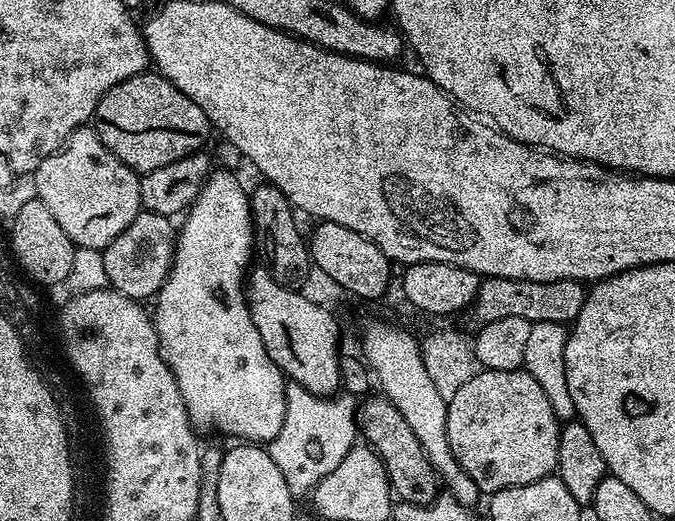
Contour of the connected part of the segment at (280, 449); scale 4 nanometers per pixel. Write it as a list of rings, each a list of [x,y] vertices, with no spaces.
[[[294,383],[285,387],[284,397],[286,414],[282,430],[267,441],[266,447],[270,458],[274,458],[274,466],[282,470],[282,478],[286,478],[293,497],[300,498],[303,492],[311,493],[317,482],[336,469],[338,454],[350,451],[357,443],[358,408],[343,395],[319,396]]]

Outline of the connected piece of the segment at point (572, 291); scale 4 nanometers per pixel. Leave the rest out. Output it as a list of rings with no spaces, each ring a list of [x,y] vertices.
[[[490,276],[481,279],[480,289],[470,305],[470,312],[476,315],[477,325],[498,322],[498,318],[526,318],[533,322],[554,322],[571,325],[582,310],[586,288],[578,280],[555,280],[554,282],[534,282]]]

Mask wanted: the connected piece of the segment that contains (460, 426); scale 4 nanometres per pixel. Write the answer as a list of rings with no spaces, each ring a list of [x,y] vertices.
[[[489,368],[479,370],[448,400],[446,438],[450,442],[450,450],[460,464],[462,471],[470,474],[470,478],[474,478],[474,482],[484,494],[491,494],[510,486],[526,486],[530,482],[538,482],[542,478],[553,475],[558,462],[558,442],[560,441],[561,427],[561,421],[557,420],[554,410],[550,406],[550,398],[546,398],[546,394],[542,394],[542,386],[538,386],[538,382],[534,382],[532,375],[523,370],[490,370]]]

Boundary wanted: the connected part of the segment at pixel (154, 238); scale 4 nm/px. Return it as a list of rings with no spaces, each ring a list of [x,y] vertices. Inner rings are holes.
[[[140,211],[102,250],[104,256],[104,276],[113,292],[120,292],[131,300],[144,302],[155,297],[163,286],[165,278],[168,277],[168,269],[172,263],[172,253],[176,250],[176,234],[178,228],[169,217],[153,212]]]

